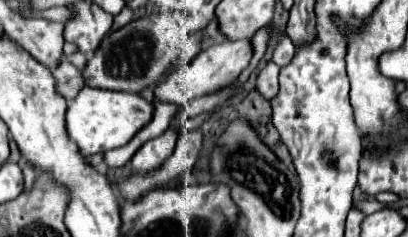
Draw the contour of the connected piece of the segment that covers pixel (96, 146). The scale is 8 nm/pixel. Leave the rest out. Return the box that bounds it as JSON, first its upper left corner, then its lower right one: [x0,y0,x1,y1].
[66,87,150,157]

